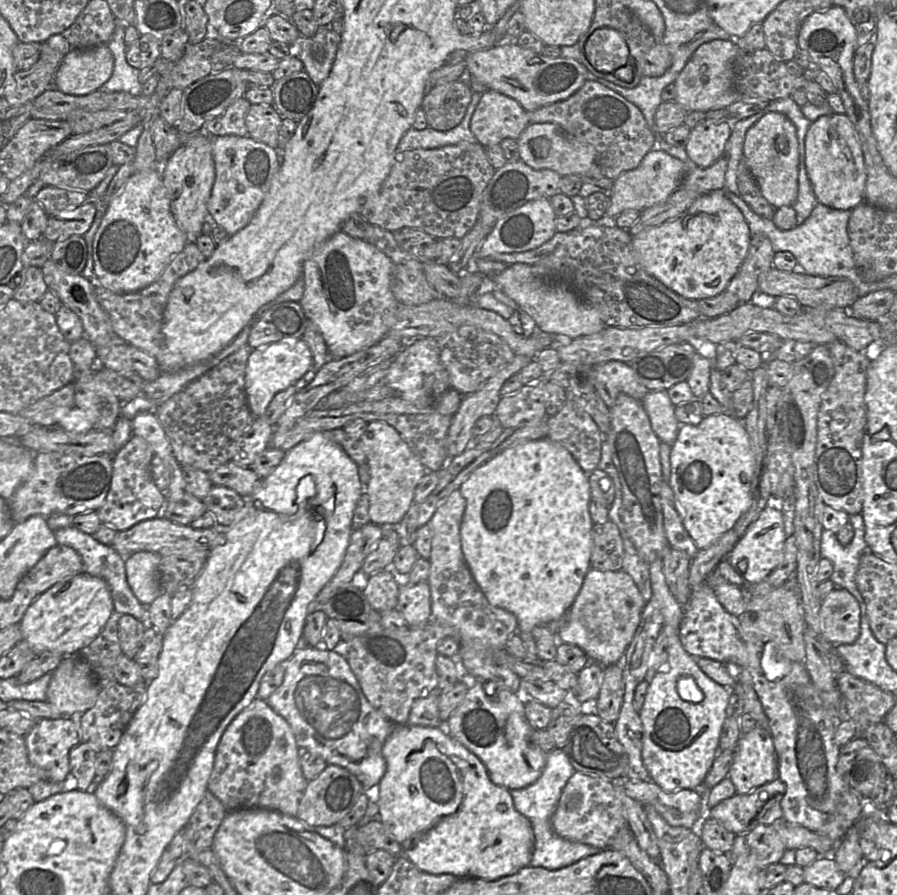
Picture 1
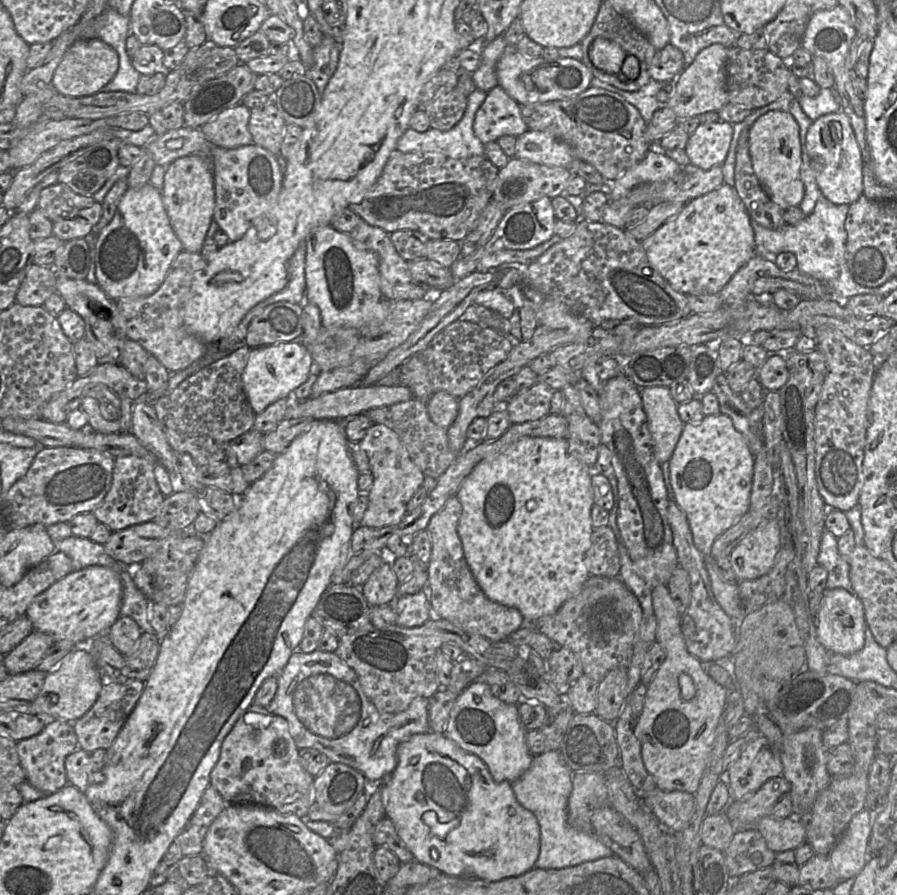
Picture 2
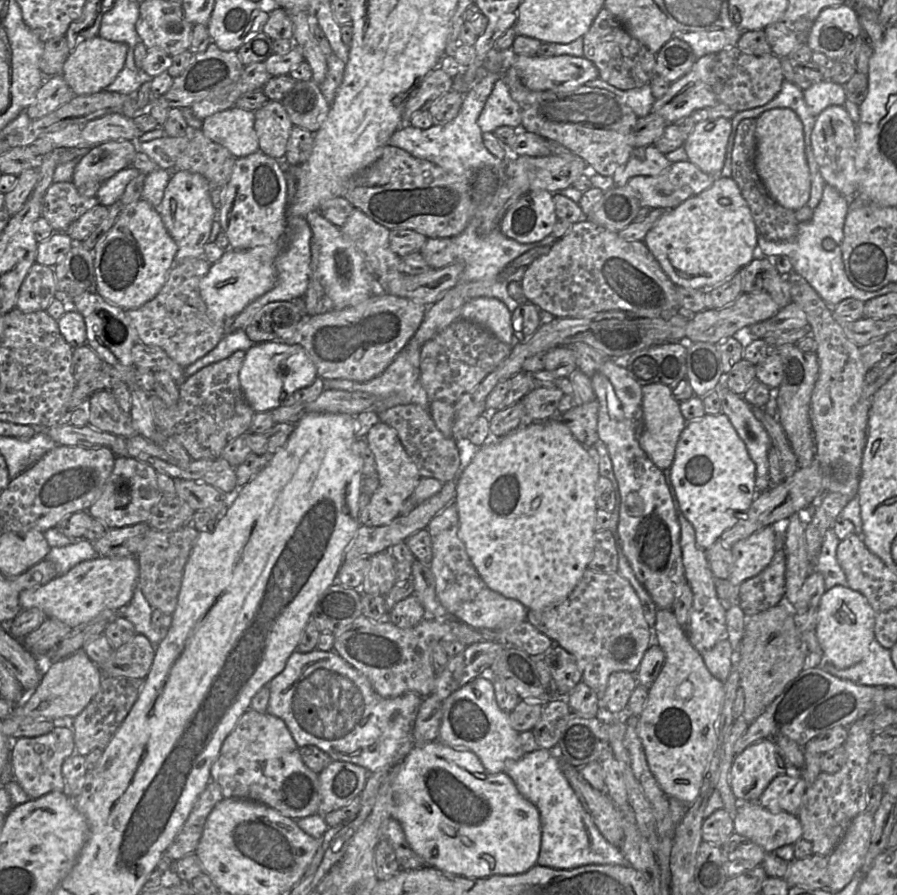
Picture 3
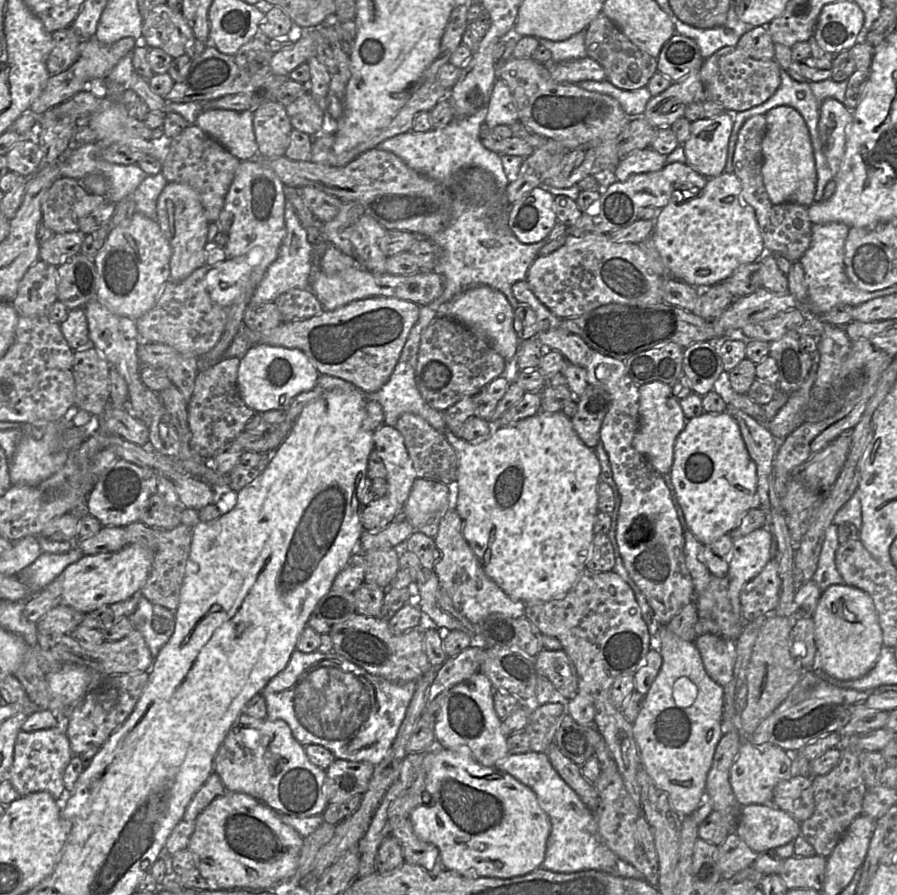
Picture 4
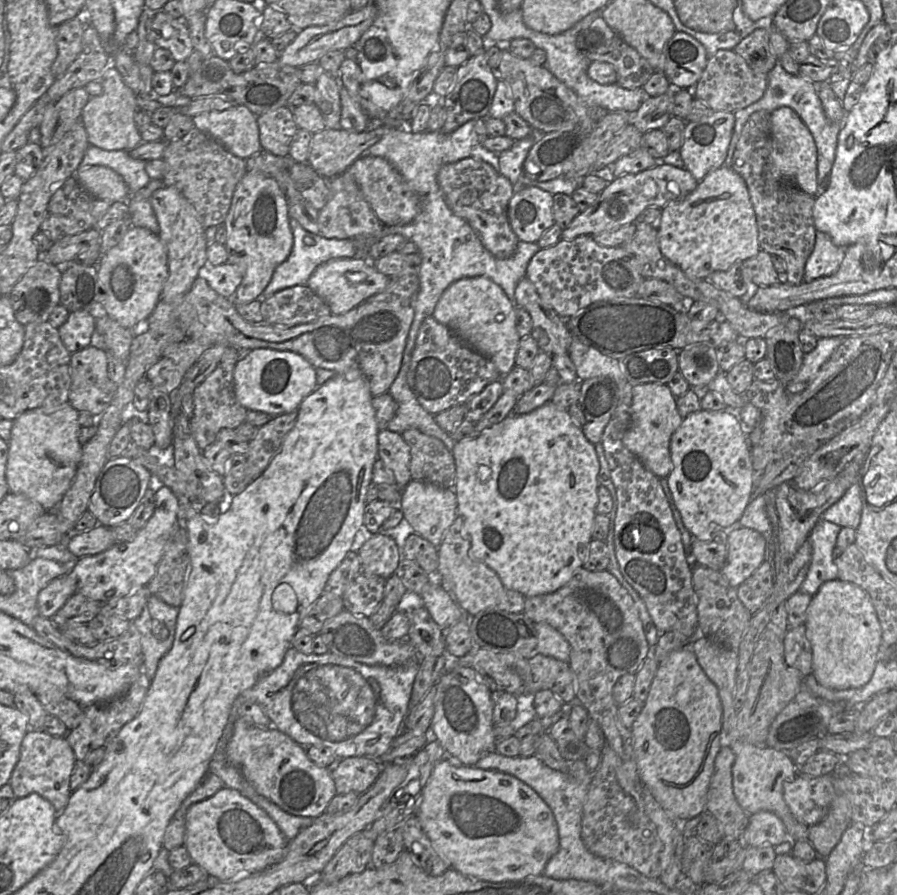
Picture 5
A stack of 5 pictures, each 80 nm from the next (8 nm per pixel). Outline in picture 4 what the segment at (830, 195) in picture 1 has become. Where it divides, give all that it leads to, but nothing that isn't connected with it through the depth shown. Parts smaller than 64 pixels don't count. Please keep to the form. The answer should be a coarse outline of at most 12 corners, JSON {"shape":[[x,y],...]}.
{"shape":[[836,99],[820,104],[818,132],[833,179],[844,156],[852,111]]}

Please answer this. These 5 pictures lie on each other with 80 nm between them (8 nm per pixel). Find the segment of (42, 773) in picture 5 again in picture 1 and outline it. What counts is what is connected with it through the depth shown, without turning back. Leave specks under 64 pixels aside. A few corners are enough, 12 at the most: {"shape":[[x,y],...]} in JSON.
{"shape":[[78,718],[38,719],[25,736],[29,761],[48,781],[69,781]]}

